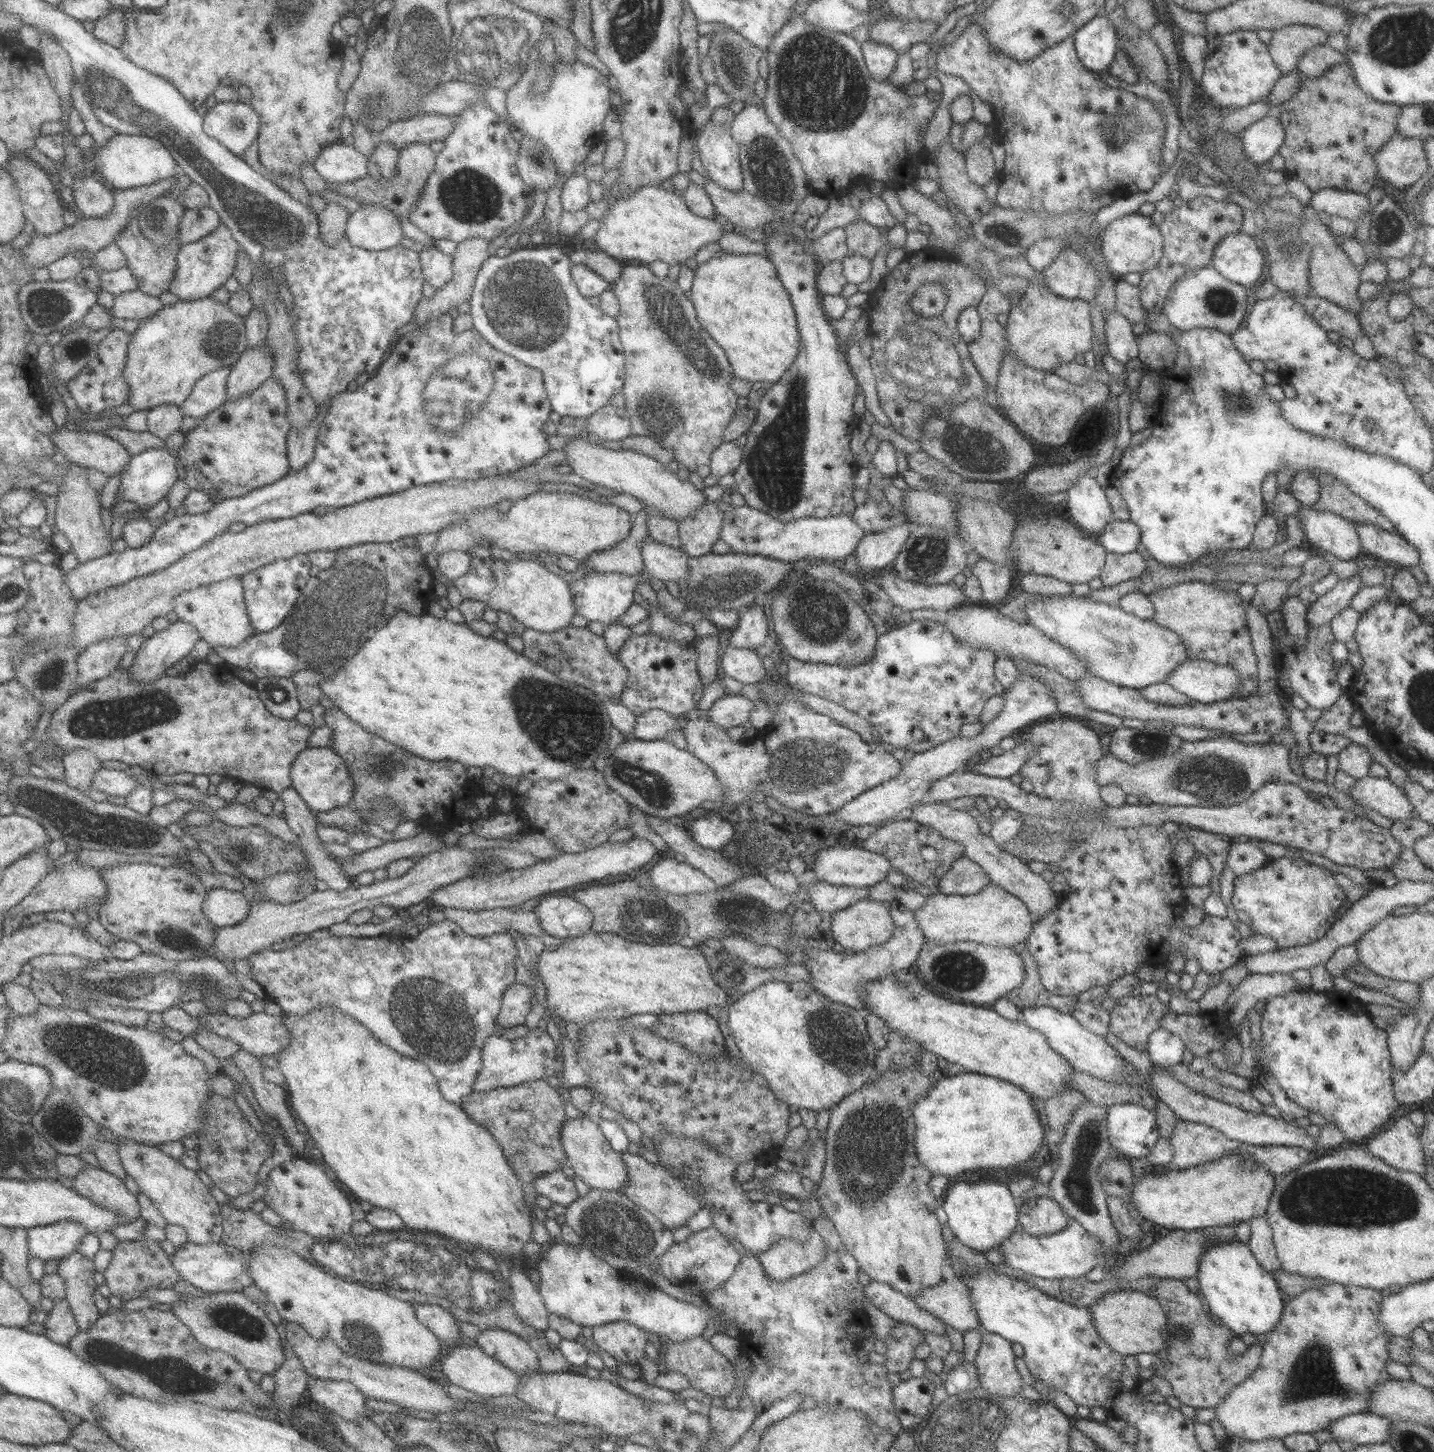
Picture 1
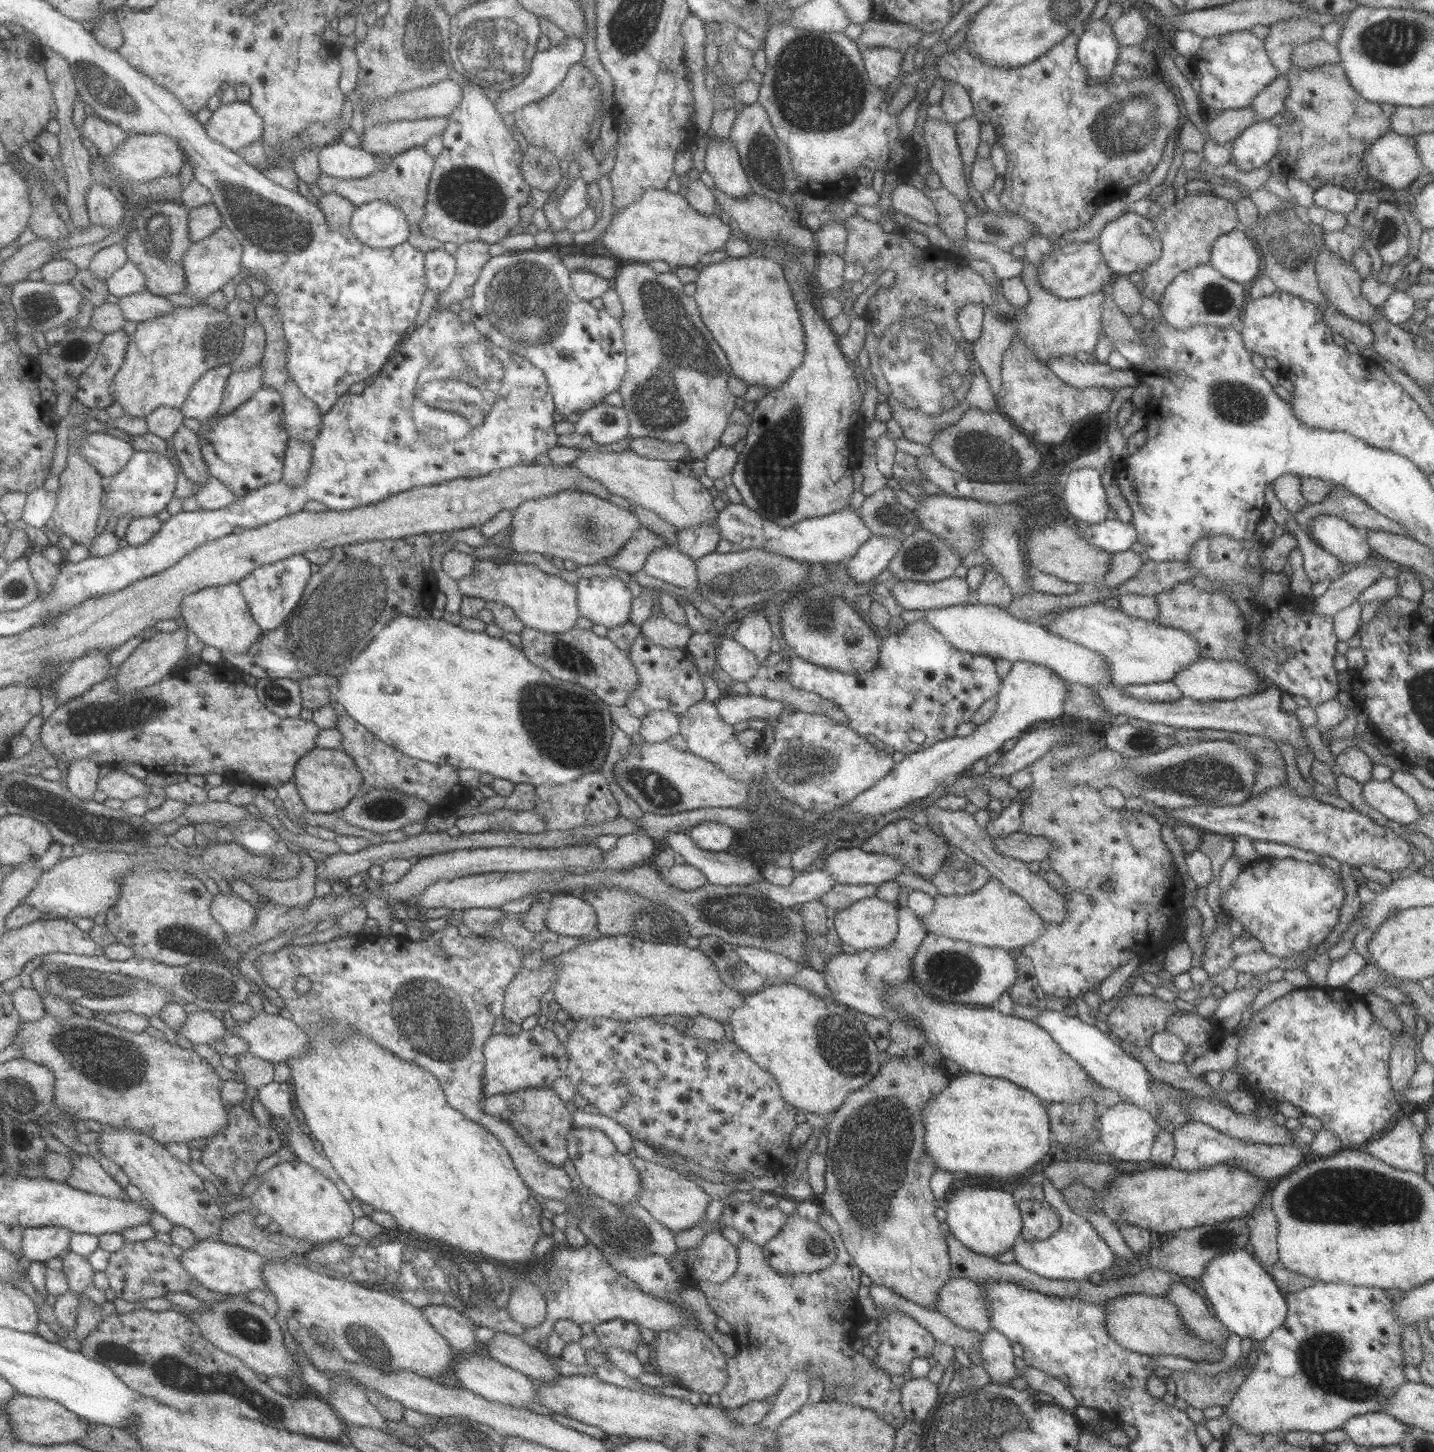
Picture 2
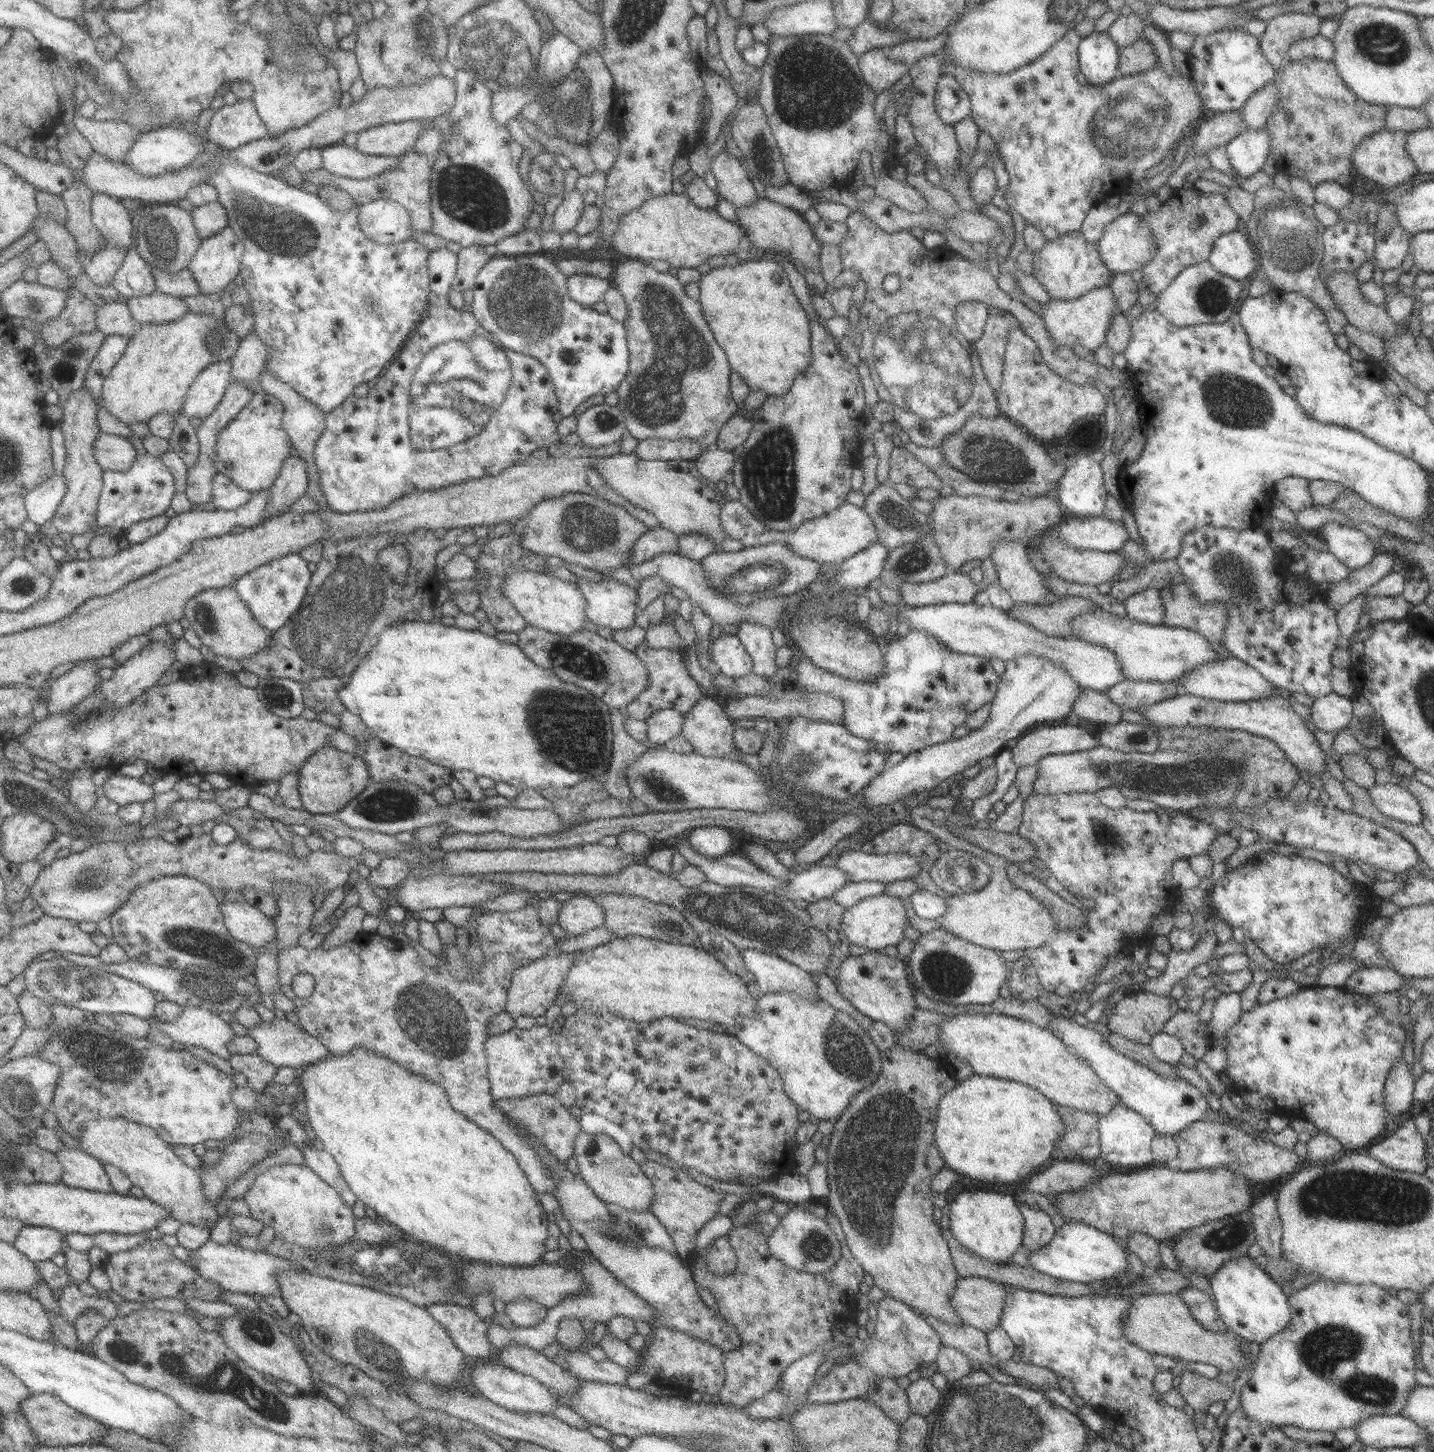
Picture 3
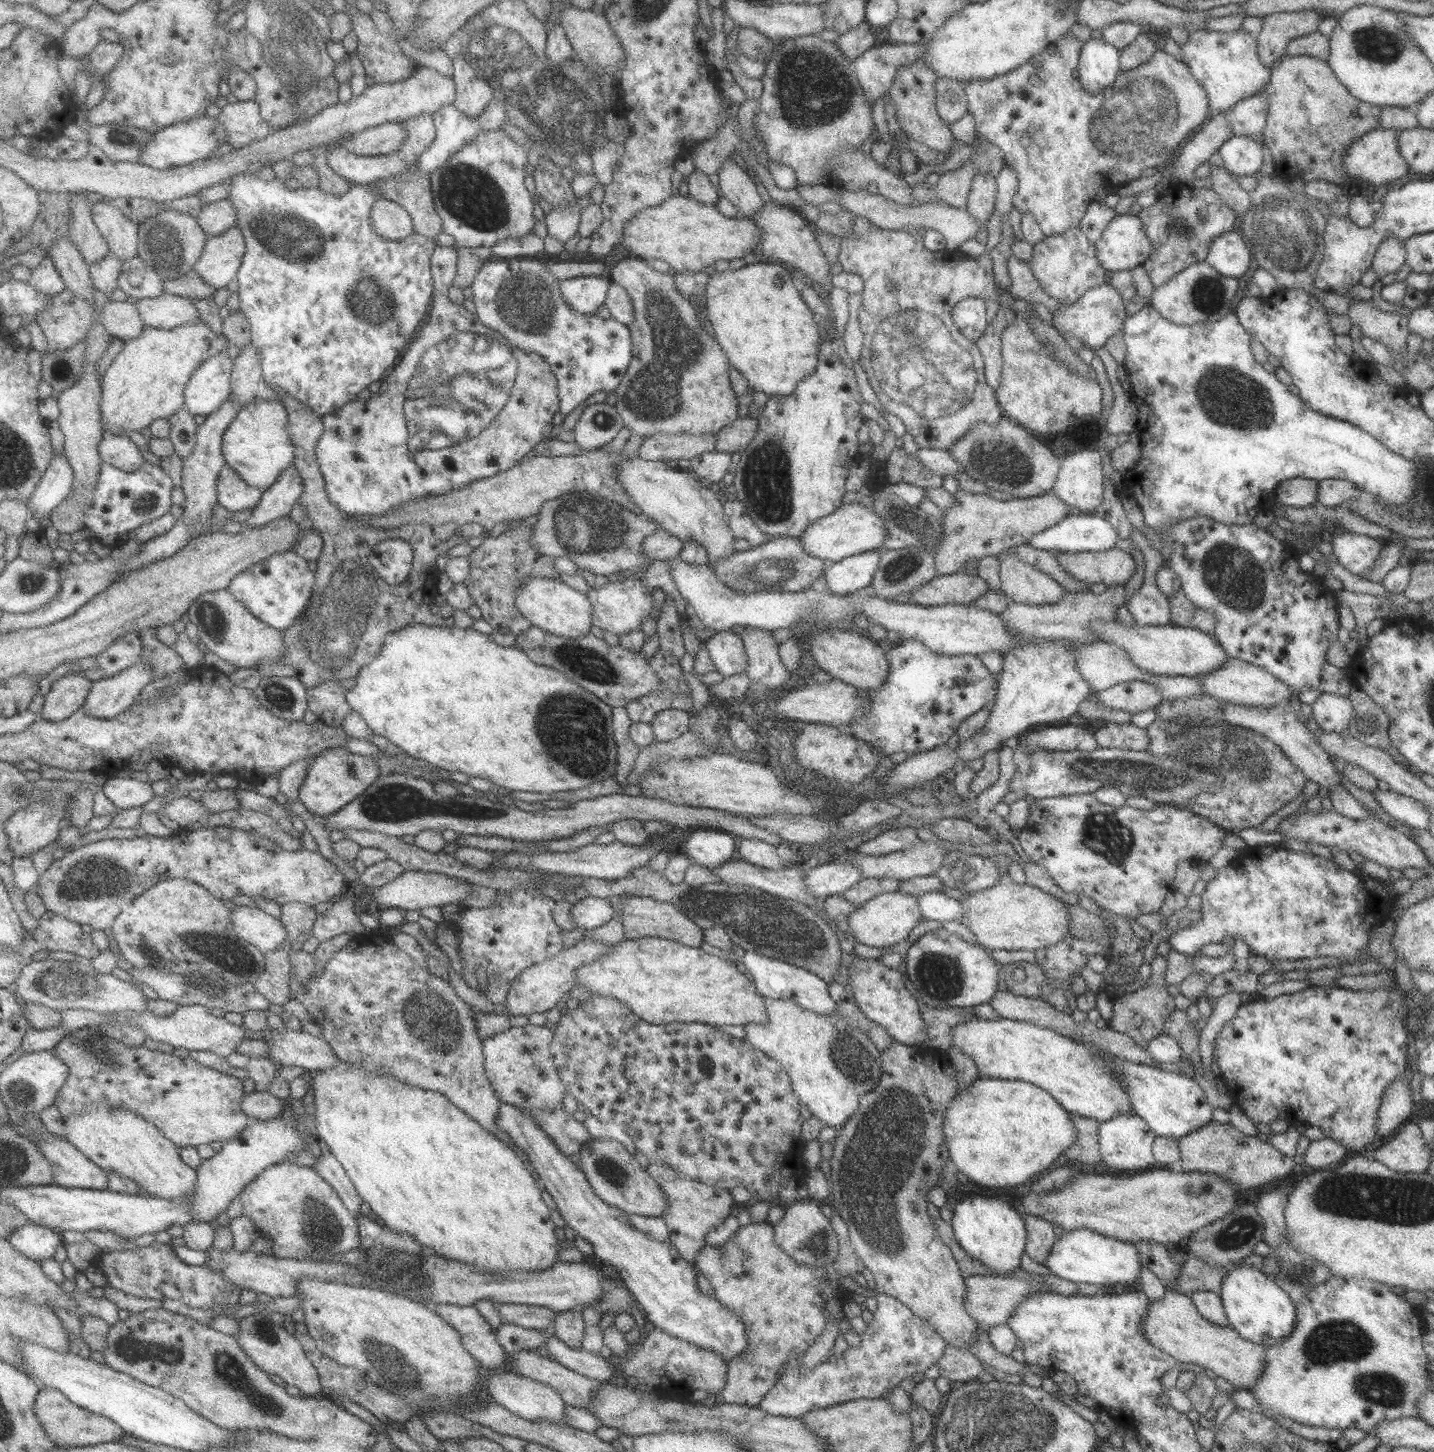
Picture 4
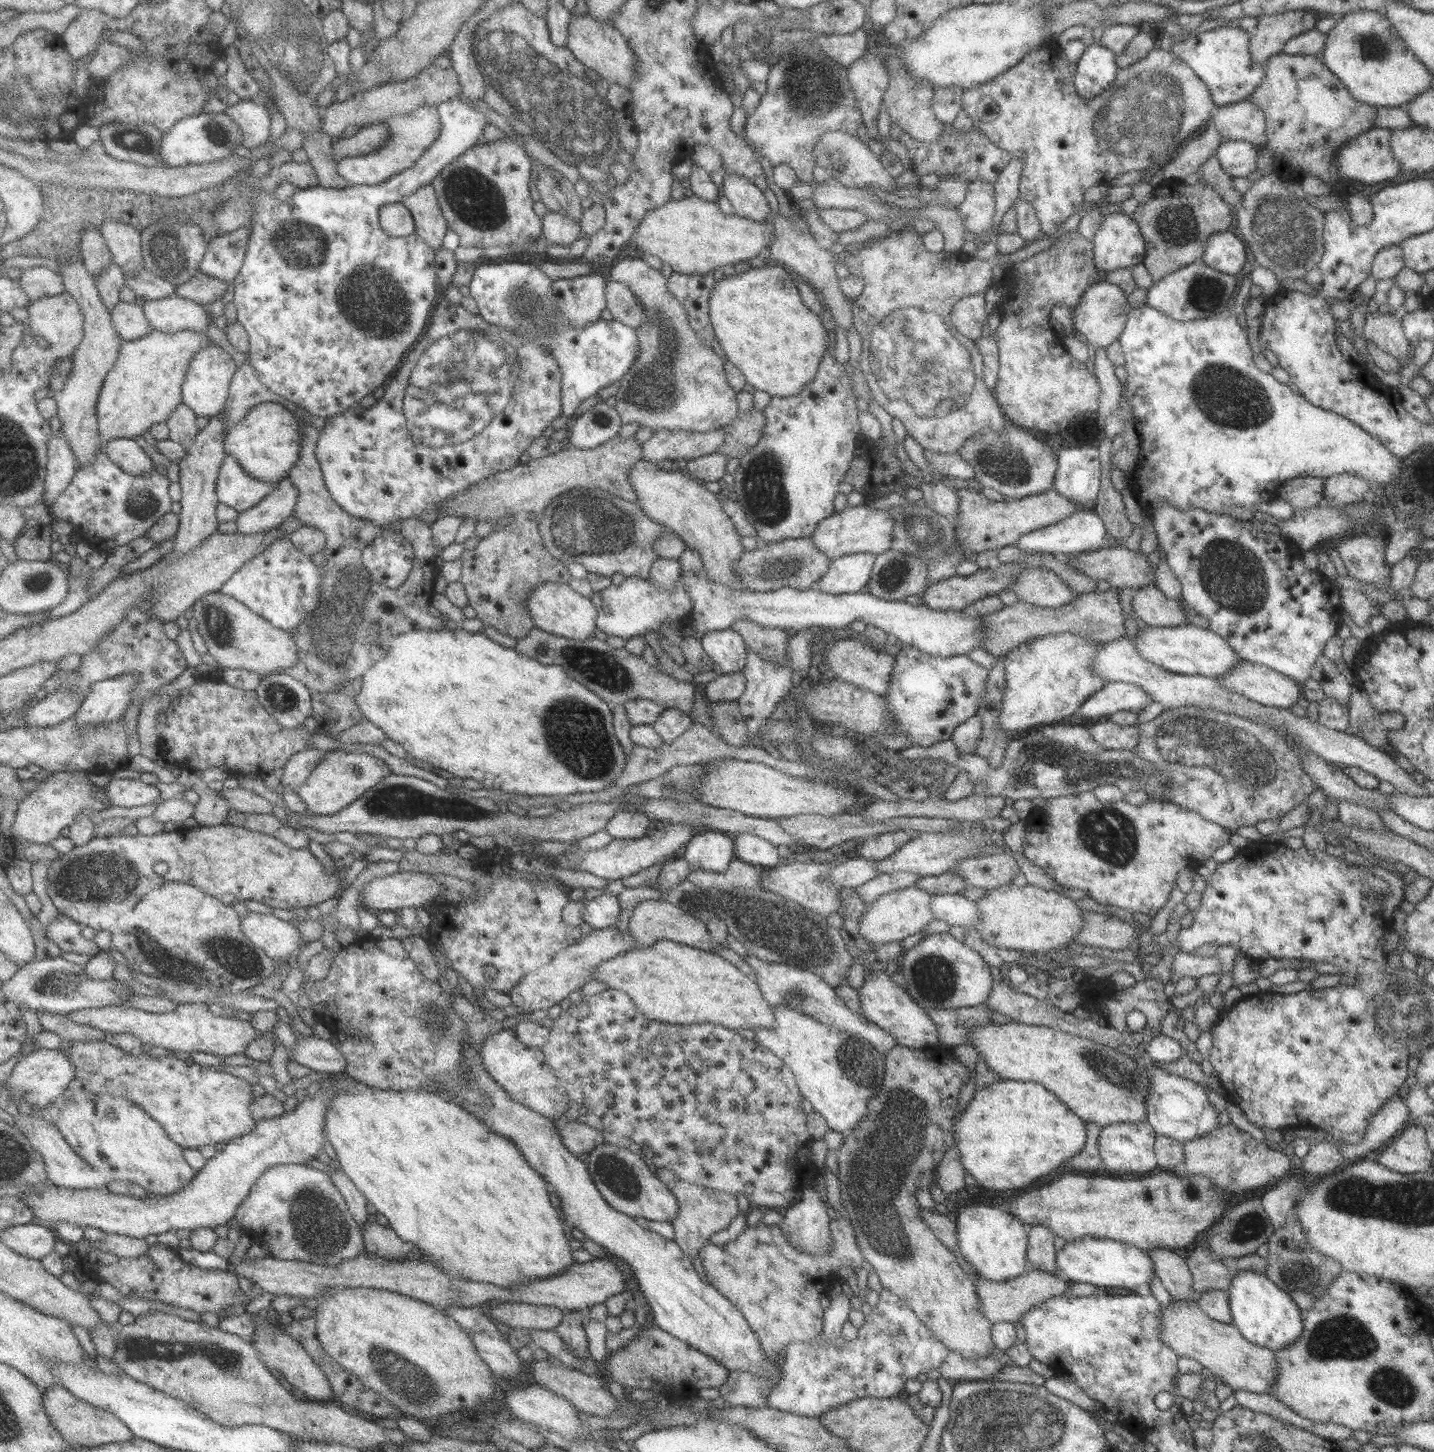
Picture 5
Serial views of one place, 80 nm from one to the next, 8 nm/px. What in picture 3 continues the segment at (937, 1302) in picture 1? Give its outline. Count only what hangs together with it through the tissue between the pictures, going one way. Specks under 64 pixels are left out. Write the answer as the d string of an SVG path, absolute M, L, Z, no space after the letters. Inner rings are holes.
M978 1276L959 1277L951 1291L949 1306L961 1324L986 1333L998 1326L1004 1292L1009 1287L1013 1286Z

